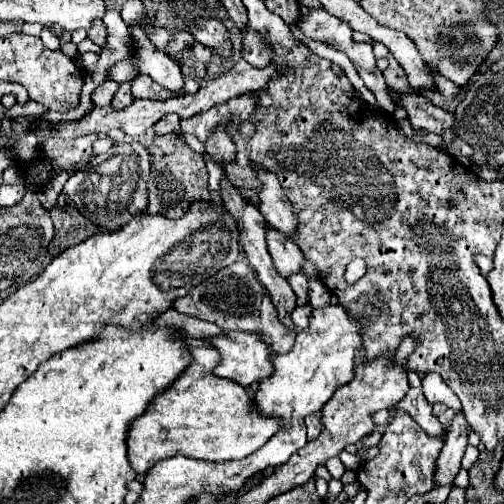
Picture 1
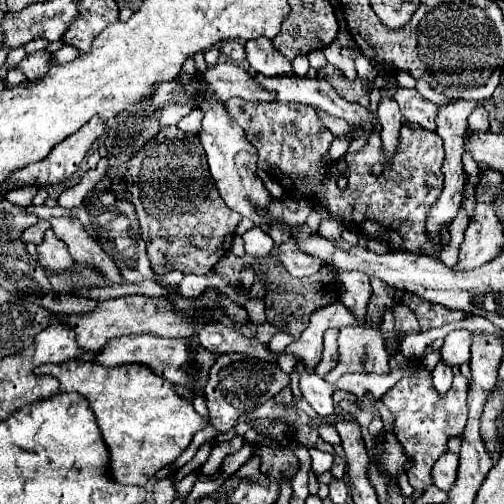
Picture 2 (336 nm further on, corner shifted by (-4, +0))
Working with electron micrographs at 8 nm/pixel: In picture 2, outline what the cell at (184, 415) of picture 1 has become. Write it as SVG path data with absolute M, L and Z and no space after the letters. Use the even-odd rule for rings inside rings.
M70 360L62 364L44 364L36 374L50 374L60 380L62 392L78 392L84 394L96 414L100 432L110 450L110 474L120 484L136 484L146 486L148 480L164 466L176 462L176 458L190 446L194 434L206 428L210 422L204 420L192 406L190 400L180 396L172 382L158 376L152 368L142 364L124 364L124 366L102 366L98 362L86 360Z

